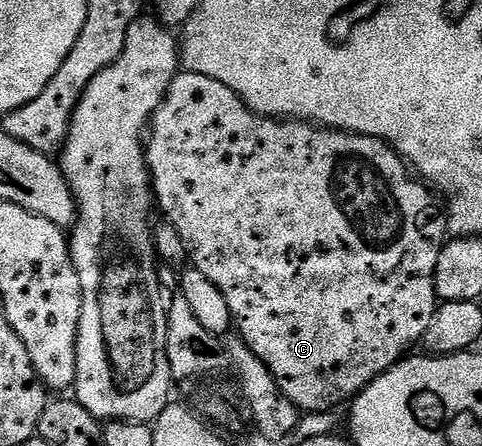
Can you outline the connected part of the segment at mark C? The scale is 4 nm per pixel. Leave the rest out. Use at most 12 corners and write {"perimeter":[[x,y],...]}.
{"perimeter":[[184,69],[148,172],[301,412],[423,340],[445,208]]}

